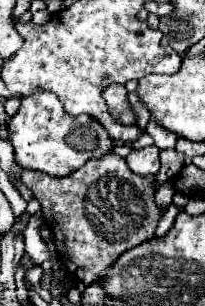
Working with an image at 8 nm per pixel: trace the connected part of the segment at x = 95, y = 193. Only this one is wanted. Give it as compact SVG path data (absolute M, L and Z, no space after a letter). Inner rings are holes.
M106 156L110 160L88 160L80 170L68 178L32 176L22 170L22 182L34 192L42 206L46 224L52 230L56 252L64 262L66 272L76 276L86 286L102 278L126 250L150 240L160 220L160 210L154 202L154 176L136 176L128 170L120 156Z

